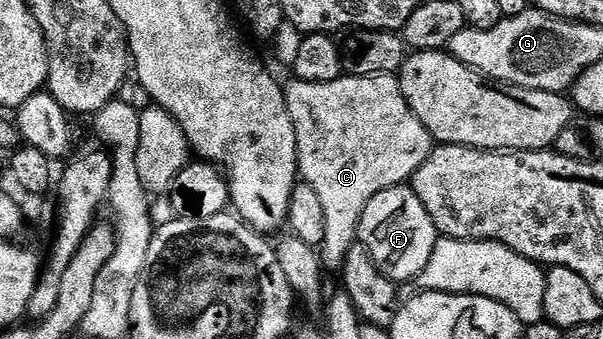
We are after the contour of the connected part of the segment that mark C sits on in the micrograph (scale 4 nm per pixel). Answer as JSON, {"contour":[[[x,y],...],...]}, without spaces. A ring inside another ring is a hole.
{"contour":[[[343,74],[335,82],[327,82],[326,84],[303,82],[296,78],[290,79],[290,81],[290,84],[286,83],[284,85],[284,90],[287,110],[291,114],[291,122],[295,126],[297,171],[300,179],[304,181],[304,183],[309,184],[311,190],[315,190],[315,195],[318,196],[320,204],[323,205],[323,214],[327,217],[327,234],[323,234],[323,242],[319,249],[321,259],[328,269],[329,267],[340,269],[342,265],[344,265],[347,254],[353,249],[354,244],[358,243],[359,237],[357,231],[361,225],[363,210],[367,210],[367,202],[371,202],[371,198],[375,198],[375,194],[379,194],[383,190],[387,190],[388,188],[400,188],[406,182],[412,181],[415,170],[419,170],[419,166],[423,166],[423,162],[427,162],[427,158],[432,154],[435,141],[433,135],[427,130],[427,126],[423,126],[423,122],[419,122],[419,118],[415,118],[411,106],[407,106],[407,98],[403,98],[401,82],[396,75],[350,76]]]}

